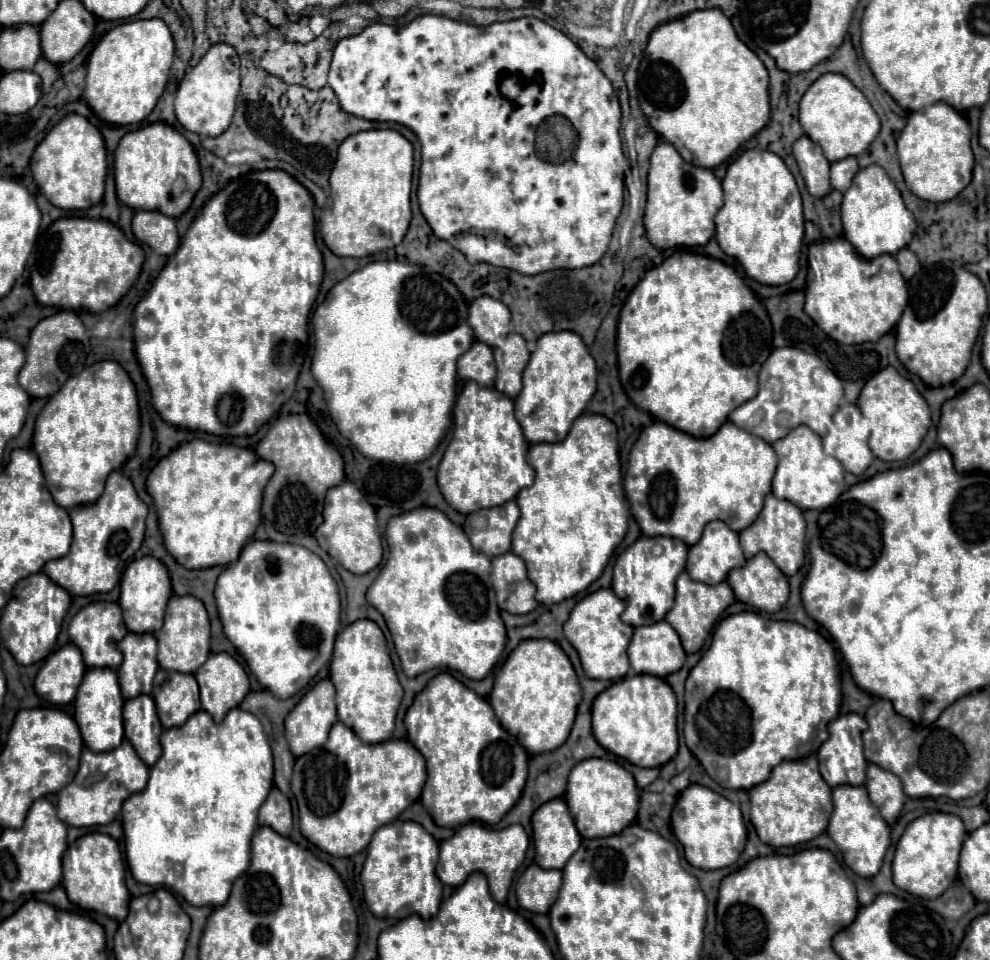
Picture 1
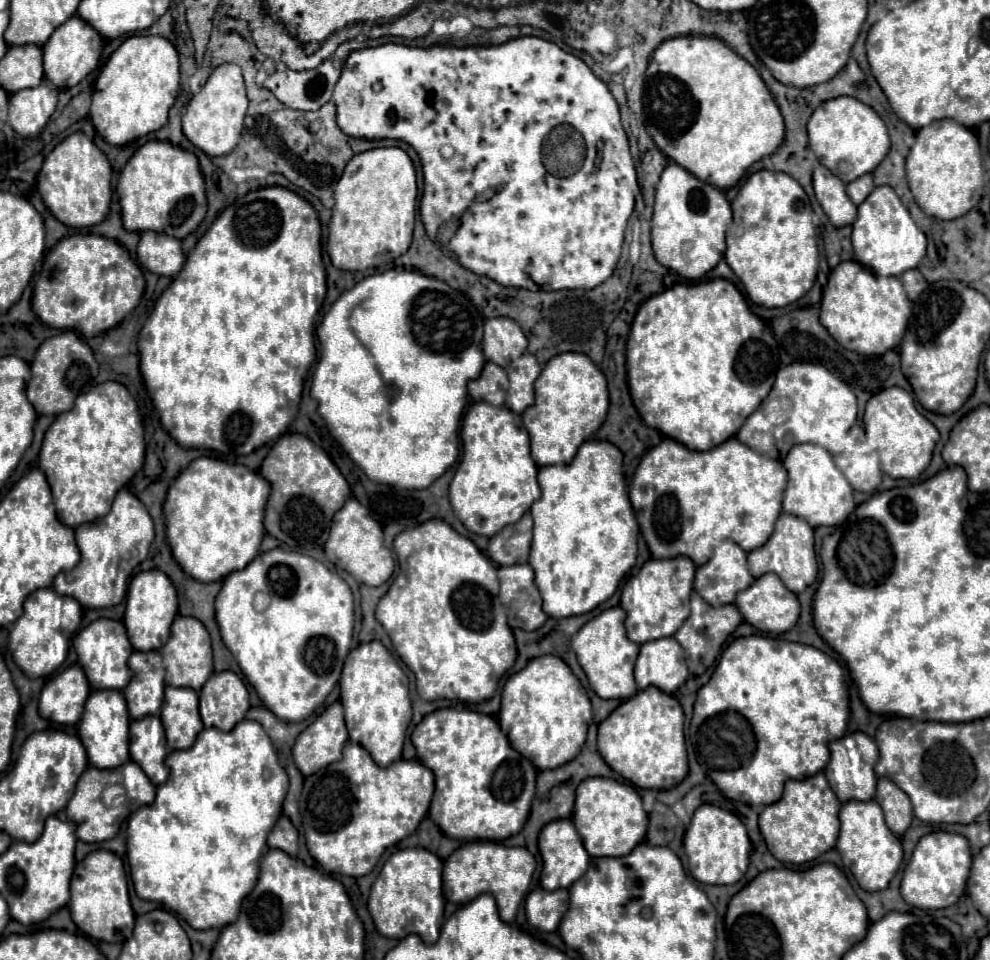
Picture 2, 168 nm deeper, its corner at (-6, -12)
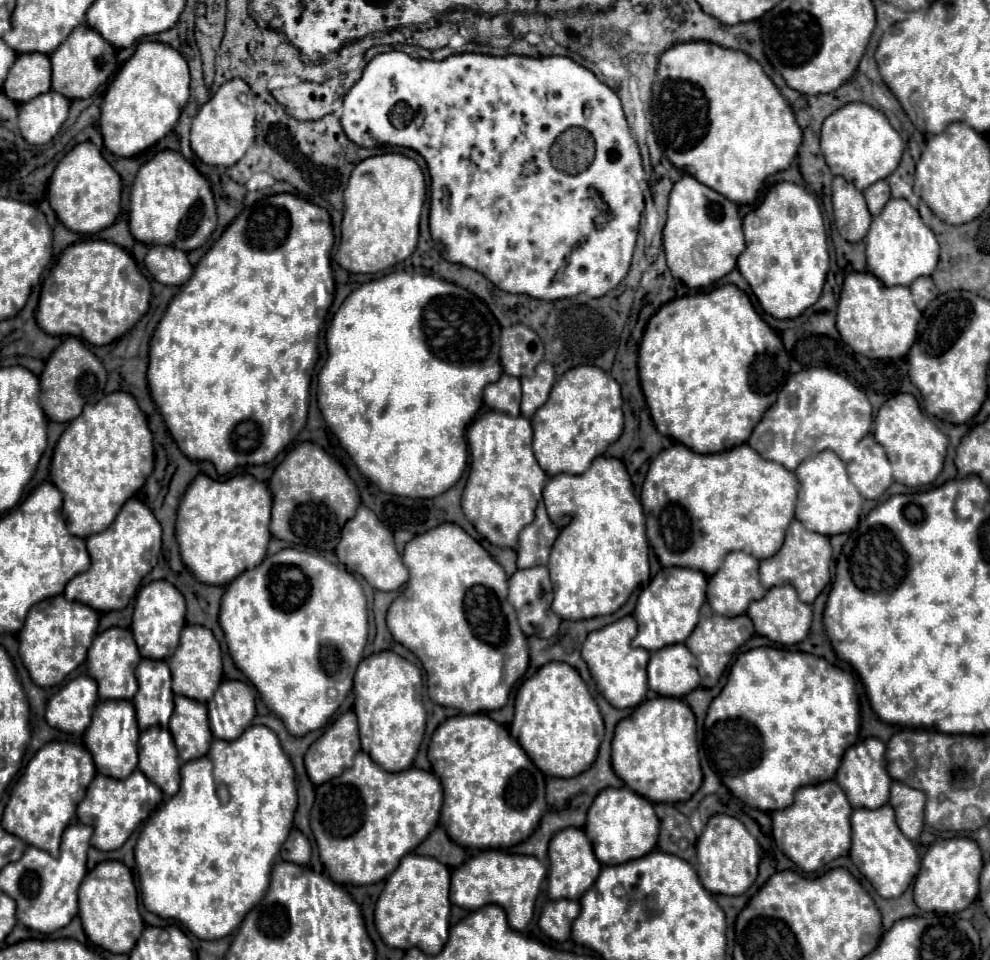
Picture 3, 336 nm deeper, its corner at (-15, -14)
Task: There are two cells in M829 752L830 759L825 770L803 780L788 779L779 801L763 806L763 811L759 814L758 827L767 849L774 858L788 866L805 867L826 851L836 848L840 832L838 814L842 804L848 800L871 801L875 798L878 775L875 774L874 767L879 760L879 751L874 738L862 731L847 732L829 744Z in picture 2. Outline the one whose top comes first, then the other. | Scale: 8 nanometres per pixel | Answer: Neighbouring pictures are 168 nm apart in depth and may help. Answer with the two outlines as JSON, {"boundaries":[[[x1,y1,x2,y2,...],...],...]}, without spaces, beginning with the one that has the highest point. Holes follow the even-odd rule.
{"boundaries":[[[862,731,847,732,829,744,830,759,823,770,833,793,844,804,848,800,871,801,876,794,878,775,874,767,879,760,879,751,874,738]],[[823,771,803,780,788,779,779,801,762,807,758,827,774,858,791,867,805,867,826,851,836,848,841,806]]]}

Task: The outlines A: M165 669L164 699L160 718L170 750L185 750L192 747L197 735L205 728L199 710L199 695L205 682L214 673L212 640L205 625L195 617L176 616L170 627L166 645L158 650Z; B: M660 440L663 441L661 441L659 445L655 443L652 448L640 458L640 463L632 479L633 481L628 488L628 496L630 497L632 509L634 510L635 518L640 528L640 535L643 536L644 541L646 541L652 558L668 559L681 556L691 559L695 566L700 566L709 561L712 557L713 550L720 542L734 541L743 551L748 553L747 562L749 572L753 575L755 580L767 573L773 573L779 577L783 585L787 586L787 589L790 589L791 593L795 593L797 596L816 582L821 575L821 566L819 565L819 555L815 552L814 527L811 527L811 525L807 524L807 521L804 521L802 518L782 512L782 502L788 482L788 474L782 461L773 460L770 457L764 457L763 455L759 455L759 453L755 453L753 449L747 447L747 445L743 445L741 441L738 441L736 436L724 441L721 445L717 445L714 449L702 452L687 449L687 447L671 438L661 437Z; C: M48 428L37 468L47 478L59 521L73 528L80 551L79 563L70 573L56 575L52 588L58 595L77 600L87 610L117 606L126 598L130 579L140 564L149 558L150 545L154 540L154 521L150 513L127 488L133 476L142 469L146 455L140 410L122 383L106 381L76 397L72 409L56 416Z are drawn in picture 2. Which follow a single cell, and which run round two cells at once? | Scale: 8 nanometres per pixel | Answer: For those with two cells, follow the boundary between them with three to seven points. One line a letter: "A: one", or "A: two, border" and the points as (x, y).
A: two, border (166, 686), (188, 687), (193, 688), (197, 692)
B: two, border (782, 512), (774, 522), (774, 527), (767, 540), (748, 553)
C: two, border (126, 487), (121, 488), (115, 494), (110, 508), (102, 517), (84, 522), (73, 529)

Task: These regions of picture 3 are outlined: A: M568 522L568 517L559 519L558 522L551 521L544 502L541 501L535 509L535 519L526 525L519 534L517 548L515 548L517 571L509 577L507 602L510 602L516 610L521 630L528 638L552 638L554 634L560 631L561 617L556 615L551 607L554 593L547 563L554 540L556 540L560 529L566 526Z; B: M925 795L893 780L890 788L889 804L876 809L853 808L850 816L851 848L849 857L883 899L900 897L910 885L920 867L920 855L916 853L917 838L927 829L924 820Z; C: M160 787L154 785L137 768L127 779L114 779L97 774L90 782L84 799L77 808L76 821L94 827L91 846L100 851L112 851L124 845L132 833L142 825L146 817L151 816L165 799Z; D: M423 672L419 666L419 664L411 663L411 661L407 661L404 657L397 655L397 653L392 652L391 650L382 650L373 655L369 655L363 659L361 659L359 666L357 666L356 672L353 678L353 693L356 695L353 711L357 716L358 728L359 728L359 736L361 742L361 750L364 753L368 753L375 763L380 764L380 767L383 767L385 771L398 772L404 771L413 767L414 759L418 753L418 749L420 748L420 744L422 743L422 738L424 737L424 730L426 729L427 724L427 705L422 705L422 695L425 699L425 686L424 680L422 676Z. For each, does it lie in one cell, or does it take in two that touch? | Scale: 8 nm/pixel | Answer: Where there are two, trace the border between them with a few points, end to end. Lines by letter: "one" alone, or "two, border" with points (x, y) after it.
A: two, border (546, 566), (537, 565), (517, 569)
B: two, border (889, 804), (894, 812), (894, 819), (899, 830), (915, 843)
C: one
D: one

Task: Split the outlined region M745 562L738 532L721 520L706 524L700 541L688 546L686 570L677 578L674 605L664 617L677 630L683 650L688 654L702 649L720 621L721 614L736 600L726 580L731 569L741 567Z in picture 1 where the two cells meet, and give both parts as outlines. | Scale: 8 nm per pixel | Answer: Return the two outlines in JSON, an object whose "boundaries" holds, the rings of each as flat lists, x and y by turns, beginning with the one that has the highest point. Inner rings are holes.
{"boundaries":[[[721,520,710,521,705,525,700,541,688,546,688,558,686,558,687,574,695,581,706,585,717,585,727,580,729,571,745,565,743,548,738,532,733,531,728,524]],[[683,570,677,578,673,608,665,614,664,620,677,630,683,650,688,654,694,654,709,641,717,622,721,619,721,614,735,600,733,590,726,580,717,585,706,585,695,581,687,574,687,570]]]}

